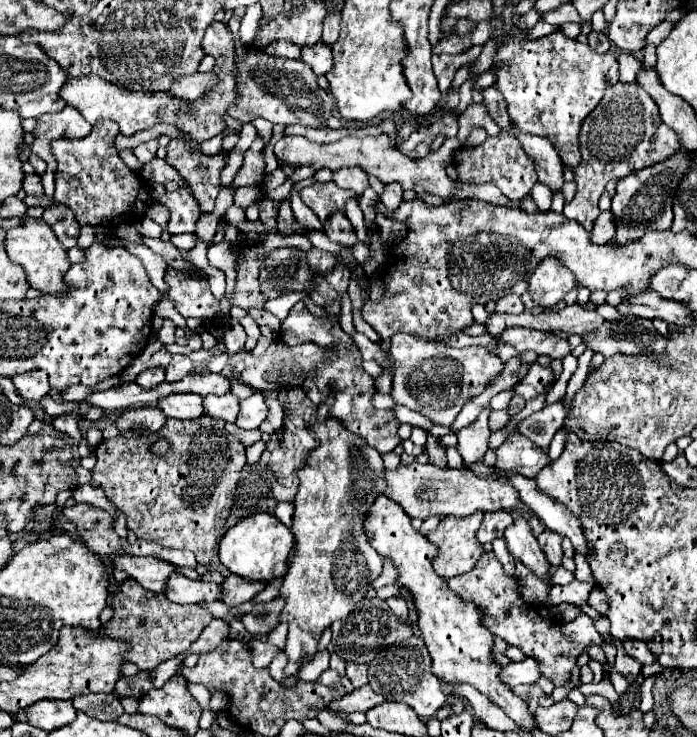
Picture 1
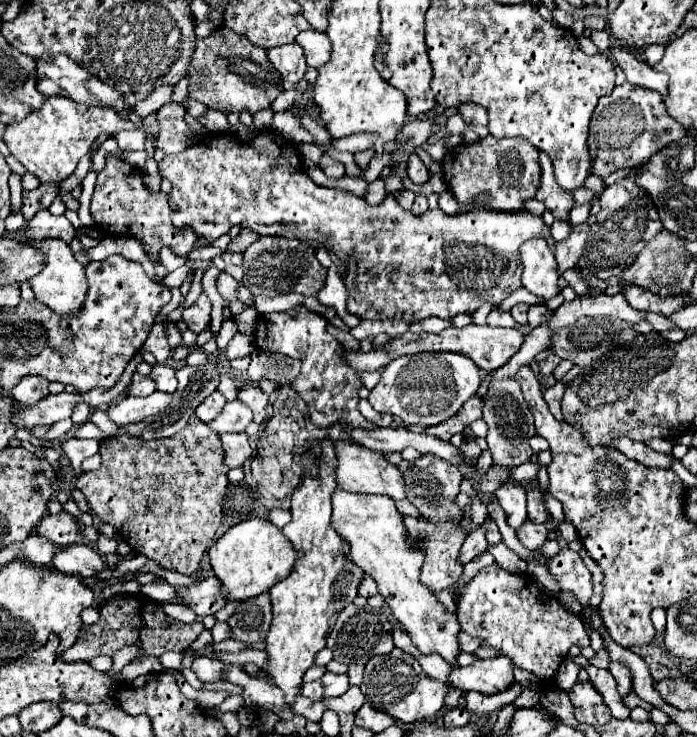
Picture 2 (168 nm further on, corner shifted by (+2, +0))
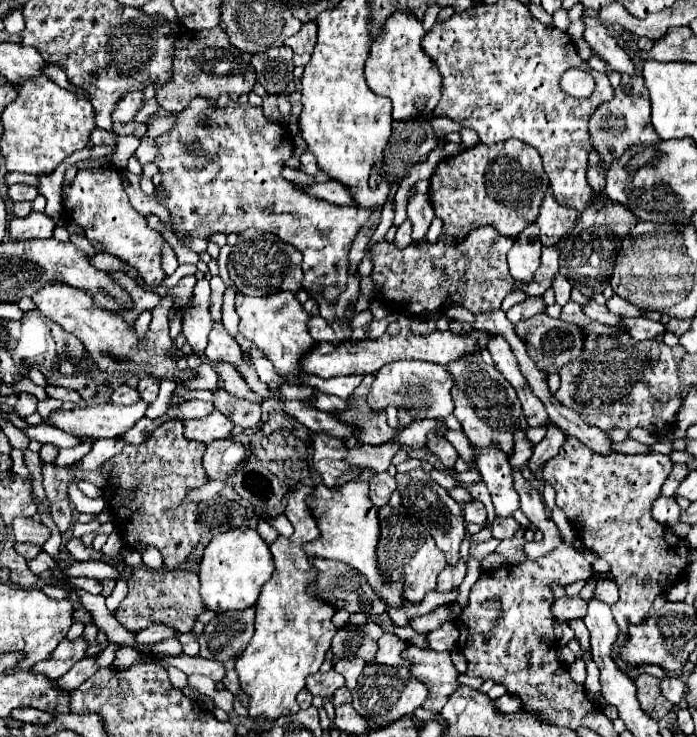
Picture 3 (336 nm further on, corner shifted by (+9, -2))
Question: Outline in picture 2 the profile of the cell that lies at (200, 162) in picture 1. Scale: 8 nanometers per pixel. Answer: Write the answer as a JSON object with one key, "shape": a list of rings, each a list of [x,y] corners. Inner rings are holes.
{"shape":[[[263,131],[259,133],[257,137],[249,139],[249,141],[239,141],[235,137],[227,137],[223,133],[219,135],[209,135],[209,137],[203,137],[199,139],[195,145],[187,147],[187,151],[181,151],[179,155],[167,155],[163,159],[163,163],[159,163],[159,171],[161,171],[161,177],[169,179],[173,189],[169,193],[169,201],[171,201],[171,207],[173,207],[173,225],[179,229],[179,231],[185,231],[185,229],[191,229],[197,237],[203,237],[207,245],[211,245],[217,237],[225,235],[229,227],[233,225],[239,225],[239,227],[247,227],[251,231],[255,231],[257,235],[271,235],[271,237],[289,237],[289,239],[299,239],[299,241],[307,241],[311,247],[319,247],[319,245],[325,245],[325,249],[333,251],[341,263],[345,265],[345,275],[349,273],[349,255],[353,251],[353,257],[355,257],[355,263],[357,263],[357,279],[353,283],[353,287],[349,289],[347,293],[347,311],[353,313],[353,315],[359,315],[361,319],[369,319],[369,321],[395,321],[395,319],[403,319],[405,323],[415,323],[415,321],[421,321],[421,319],[427,319],[427,317],[439,317],[439,319],[453,319],[455,315],[459,313],[473,313],[479,305],[483,303],[489,303],[493,307],[499,307],[503,303],[503,299],[507,299],[515,289],[521,287],[521,263],[519,263],[519,245],[525,243],[527,239],[533,239],[533,237],[543,237],[547,239],[549,237],[549,227],[543,223],[541,217],[537,215],[531,215],[527,211],[519,211],[519,213],[495,213],[495,211],[489,211],[489,209],[475,209],[471,213],[463,213],[463,215],[445,215],[441,209],[429,209],[425,211],[425,215],[419,215],[415,217],[413,213],[409,211],[403,211],[397,203],[395,197],[387,195],[383,199],[383,203],[371,207],[367,205],[367,201],[363,197],[357,197],[353,193],[347,193],[347,191],[339,191],[339,189],[327,189],[327,187],[319,187],[311,181],[311,177],[305,173],[305,167],[303,167],[303,159],[297,151],[297,145],[287,141],[287,139],[281,139],[279,135],[271,133],[271,131]]]}

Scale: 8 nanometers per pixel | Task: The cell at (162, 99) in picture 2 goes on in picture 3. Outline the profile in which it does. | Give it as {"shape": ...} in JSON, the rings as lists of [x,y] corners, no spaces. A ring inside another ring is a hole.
{"shape":[[[142,91],[128,93],[128,97],[124,97],[124,99],[120,101],[120,105],[114,109],[112,119],[114,119],[114,121],[120,121],[120,123],[134,121],[136,113],[142,109],[142,103],[144,103],[144,95],[142,95]]]}

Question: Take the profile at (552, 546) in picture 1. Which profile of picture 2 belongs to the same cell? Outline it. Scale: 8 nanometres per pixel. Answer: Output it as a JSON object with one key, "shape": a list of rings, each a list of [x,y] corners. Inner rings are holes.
{"shape":[[[527,519],[527,523],[523,523],[523,527],[517,527],[517,539],[527,547],[527,549],[539,549],[545,541],[547,541],[547,529],[545,525],[533,523],[531,519]]]}

